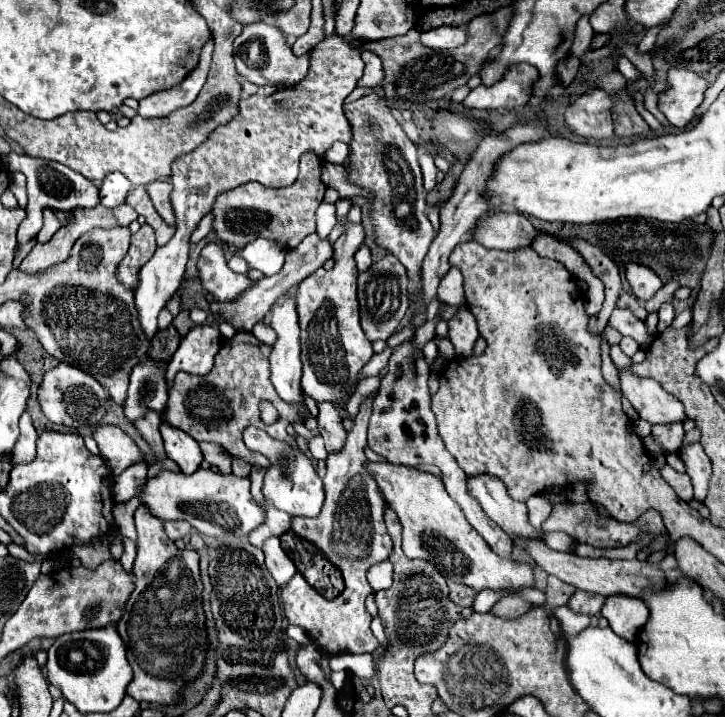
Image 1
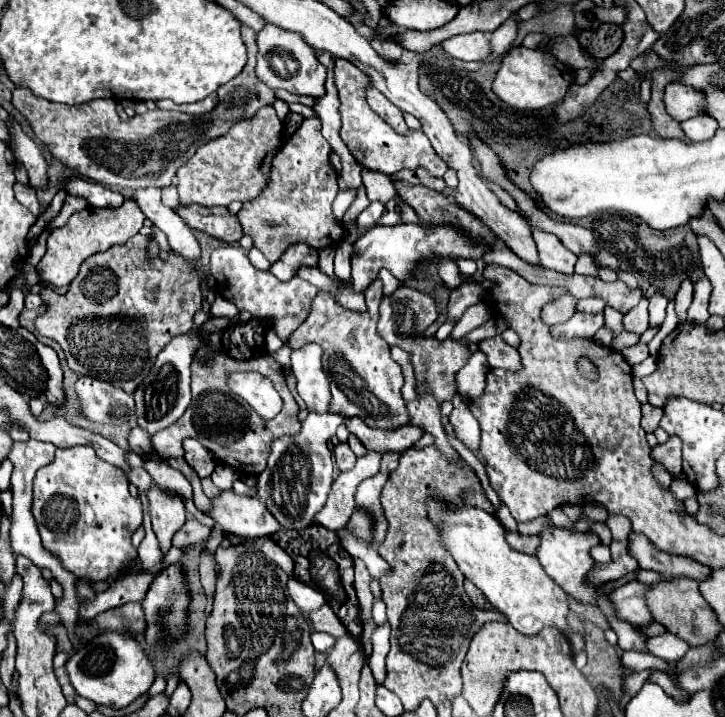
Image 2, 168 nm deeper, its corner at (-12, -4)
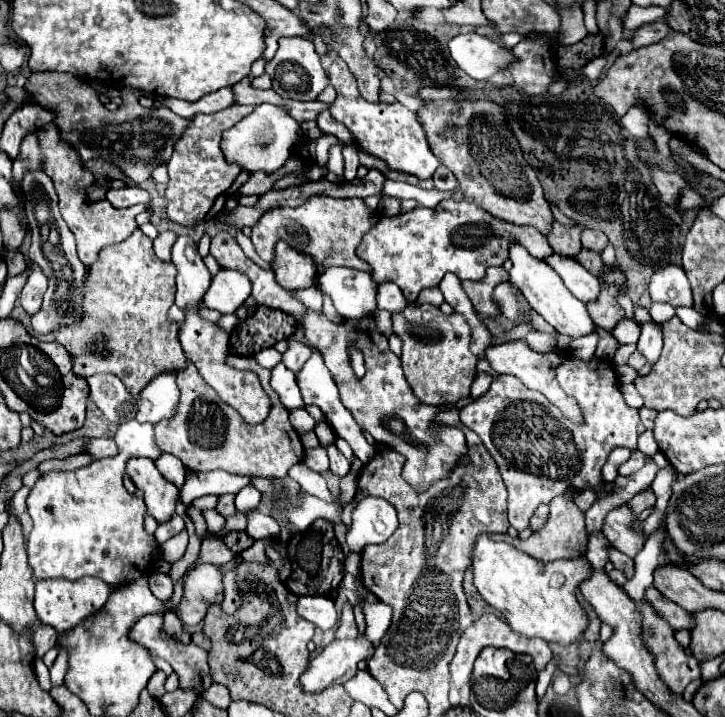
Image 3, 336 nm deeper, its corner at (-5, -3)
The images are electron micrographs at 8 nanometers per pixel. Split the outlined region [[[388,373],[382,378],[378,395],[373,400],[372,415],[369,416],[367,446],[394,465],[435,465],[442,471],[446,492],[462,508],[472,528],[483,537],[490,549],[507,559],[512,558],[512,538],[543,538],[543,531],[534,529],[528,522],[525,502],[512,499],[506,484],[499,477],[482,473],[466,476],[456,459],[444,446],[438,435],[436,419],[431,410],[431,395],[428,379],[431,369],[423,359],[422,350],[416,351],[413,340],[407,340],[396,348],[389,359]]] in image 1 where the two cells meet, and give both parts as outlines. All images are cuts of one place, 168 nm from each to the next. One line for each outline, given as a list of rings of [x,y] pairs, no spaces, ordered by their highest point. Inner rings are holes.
[[[407,340],[396,348],[389,359],[388,373],[382,378],[378,395],[373,400],[372,415],[369,416],[367,446],[394,465],[435,465],[442,471],[446,492],[462,508],[472,528],[483,537],[490,549],[507,559],[512,558],[512,538],[499,525],[489,519],[480,505],[467,492],[466,473],[444,446],[438,435],[436,419],[431,410],[431,395],[428,379],[431,369],[423,359],[422,350],[416,351],[413,340]]]
[[[482,473],[466,476],[467,492],[477,501],[484,514],[492,519],[511,538],[543,538],[543,531],[534,529],[528,522],[528,508],[525,502],[512,499],[506,484],[499,477]]]

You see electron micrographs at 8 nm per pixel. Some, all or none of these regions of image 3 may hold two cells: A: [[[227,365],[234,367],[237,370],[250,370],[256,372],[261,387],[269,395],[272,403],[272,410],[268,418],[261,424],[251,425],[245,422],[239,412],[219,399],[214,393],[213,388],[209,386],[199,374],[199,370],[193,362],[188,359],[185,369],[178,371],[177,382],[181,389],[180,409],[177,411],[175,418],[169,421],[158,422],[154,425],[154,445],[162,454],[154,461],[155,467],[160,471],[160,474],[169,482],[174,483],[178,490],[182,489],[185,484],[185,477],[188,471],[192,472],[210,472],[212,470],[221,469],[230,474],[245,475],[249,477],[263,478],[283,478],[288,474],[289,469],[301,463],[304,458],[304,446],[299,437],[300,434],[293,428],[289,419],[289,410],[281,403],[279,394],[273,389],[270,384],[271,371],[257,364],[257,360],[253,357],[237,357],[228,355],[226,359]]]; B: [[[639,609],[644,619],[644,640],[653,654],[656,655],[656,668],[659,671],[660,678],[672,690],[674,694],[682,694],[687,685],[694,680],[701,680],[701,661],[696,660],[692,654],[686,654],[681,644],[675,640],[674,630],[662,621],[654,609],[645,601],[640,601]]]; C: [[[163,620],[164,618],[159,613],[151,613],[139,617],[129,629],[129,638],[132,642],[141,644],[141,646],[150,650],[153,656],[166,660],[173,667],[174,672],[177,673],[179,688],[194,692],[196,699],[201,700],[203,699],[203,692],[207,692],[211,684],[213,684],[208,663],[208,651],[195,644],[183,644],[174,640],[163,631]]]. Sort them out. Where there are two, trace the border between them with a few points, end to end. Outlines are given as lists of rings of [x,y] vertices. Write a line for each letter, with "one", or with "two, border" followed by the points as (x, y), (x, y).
A: two, border (162, 453), (166, 451), (172, 453), (187, 471)
B: one
C: one

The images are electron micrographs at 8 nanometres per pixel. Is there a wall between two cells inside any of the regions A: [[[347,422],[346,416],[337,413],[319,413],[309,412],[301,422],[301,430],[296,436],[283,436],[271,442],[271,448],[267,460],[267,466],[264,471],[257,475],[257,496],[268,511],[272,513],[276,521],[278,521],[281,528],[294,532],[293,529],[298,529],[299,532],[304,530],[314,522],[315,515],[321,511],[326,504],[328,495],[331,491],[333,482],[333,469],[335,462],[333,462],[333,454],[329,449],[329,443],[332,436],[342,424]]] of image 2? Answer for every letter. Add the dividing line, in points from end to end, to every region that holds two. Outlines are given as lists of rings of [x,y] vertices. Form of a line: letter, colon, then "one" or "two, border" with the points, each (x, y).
A: one

